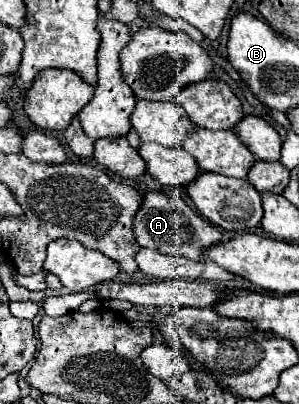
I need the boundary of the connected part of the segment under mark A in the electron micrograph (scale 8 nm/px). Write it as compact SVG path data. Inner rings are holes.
M148 192L142 196L142 204L132 220L132 226L134 226L136 242L140 246L158 250L162 254L184 256L190 260L200 260L204 248L224 240L220 230L212 222L204 220L196 210L192 210L182 198L178 196L170 198L162 192Z

